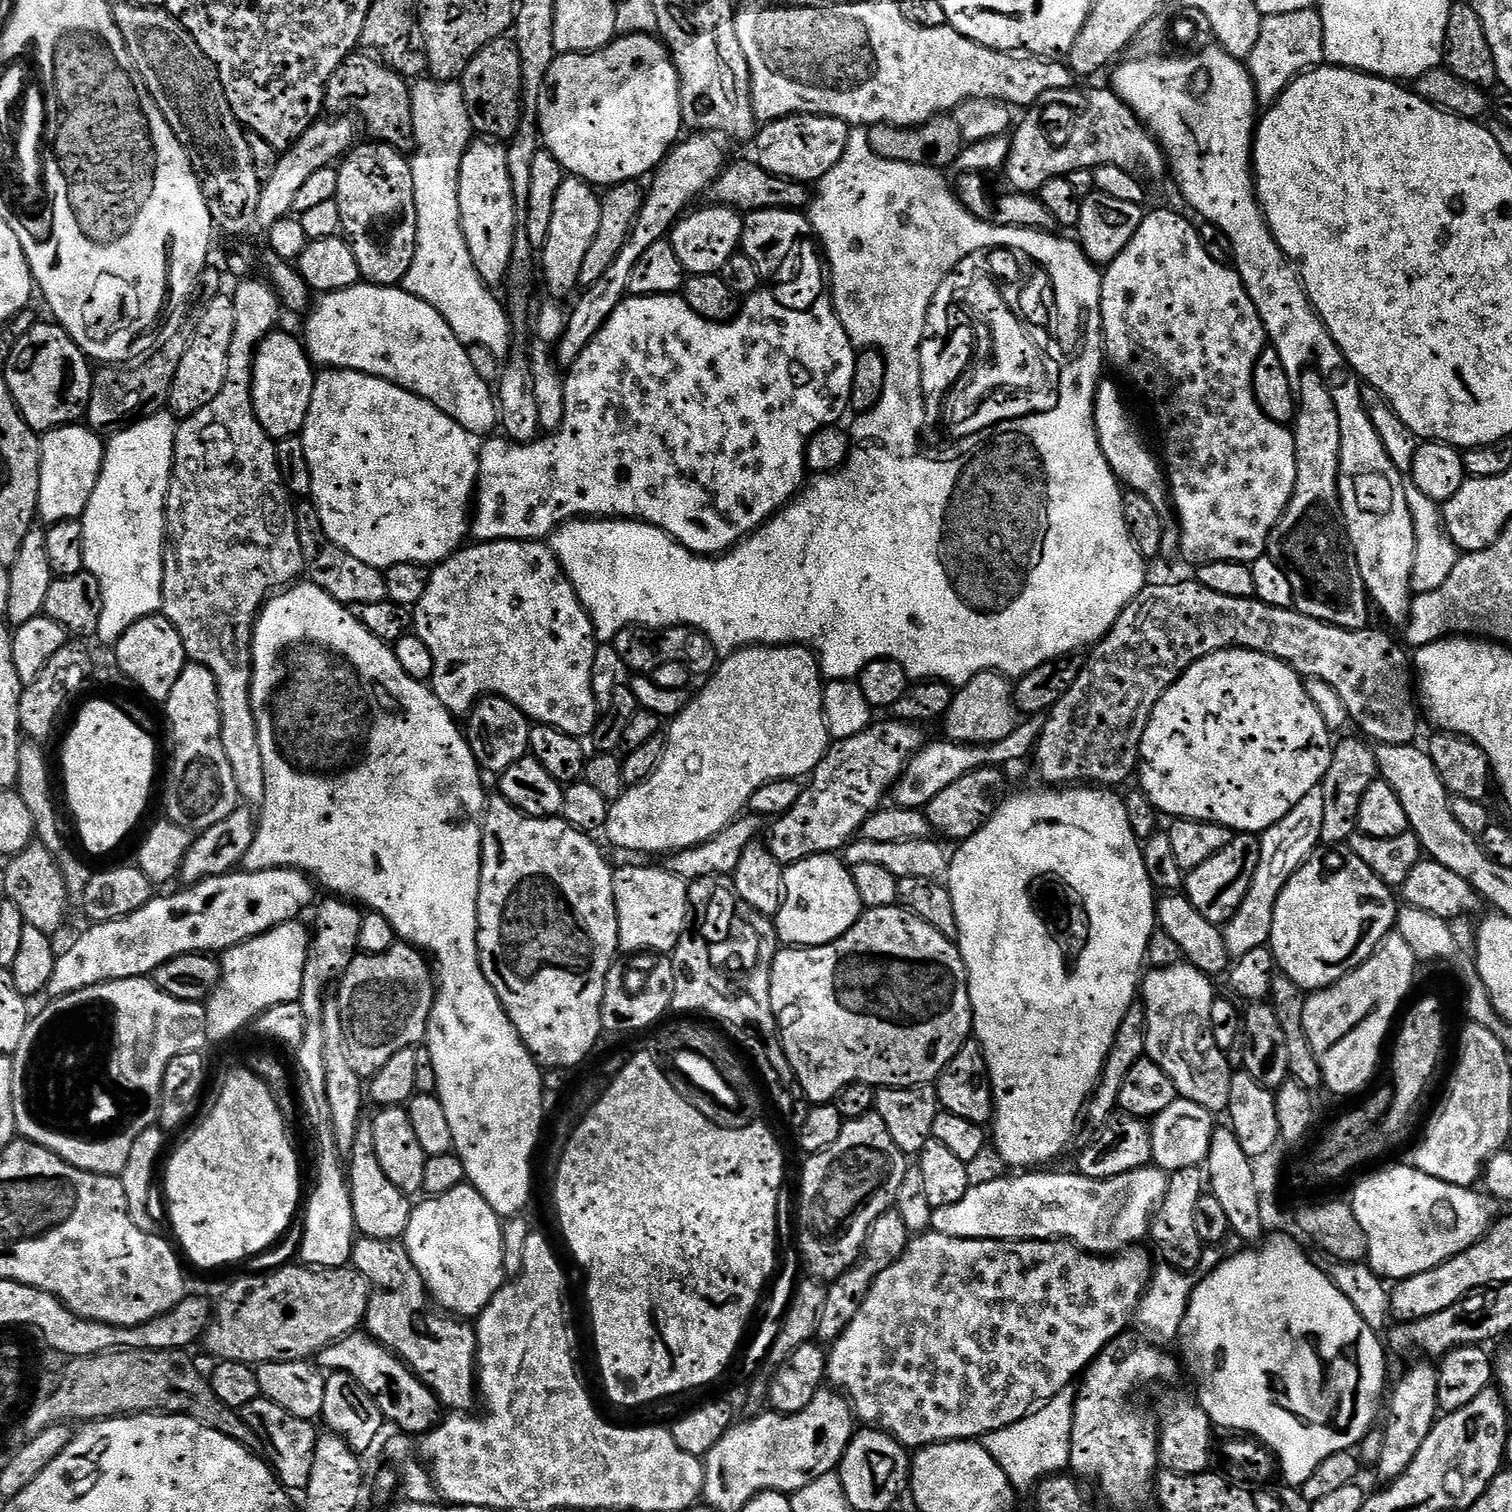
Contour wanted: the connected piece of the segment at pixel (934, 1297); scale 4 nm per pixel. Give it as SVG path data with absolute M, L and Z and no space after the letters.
M931 1230L917 1235L909 1239L902 1258L898 1258L894 1266L882 1270L866 1302L862 1302L858 1314L854 1314L854 1322L850 1322L836 1343L831 1345L827 1353L827 1383L843 1393L861 1425L883 1428L909 1450L919 1450L947 1440L976 1440L989 1436L994 1430L1002 1430L1029 1415L1038 1402L1053 1400L1071 1385L1068 1383L1072 1379L1073 1383L1083 1373L1111 1340L1117 1340L1129 1331L1128 1319L1137 1315L1140 1300L1148 1290L1154 1271L1154 1263L1142 1249L1133 1246L1114 1256L1093 1256L1066 1240L963 1240Z

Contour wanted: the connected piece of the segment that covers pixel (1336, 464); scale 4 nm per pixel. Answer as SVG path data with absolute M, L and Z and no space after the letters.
M1305 370L1300 373L1294 408L1298 462L1296 485L1282 518L1270 534L1266 554L1278 562L1286 578L1290 578L1290 590L1294 590L1292 603L1296 611L1346 630L1367 628L1370 624L1370 597L1356 556L1352 553L1340 505L1342 430L1332 391L1319 372Z

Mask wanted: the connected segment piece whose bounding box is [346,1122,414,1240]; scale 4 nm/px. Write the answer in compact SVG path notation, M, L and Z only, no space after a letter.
M361 1122L357 1126L354 1146L347 1149L346 1156L346 1183L350 1190L357 1233L379 1240L400 1240L406 1226L410 1226L414 1204L408 1201L411 1200L409 1193L398 1190L398 1186L386 1178L382 1165L378 1163L378 1154L374 1154L374 1130L371 1123Z

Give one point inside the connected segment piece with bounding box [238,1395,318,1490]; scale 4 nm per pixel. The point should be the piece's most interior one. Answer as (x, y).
(289, 1443)

